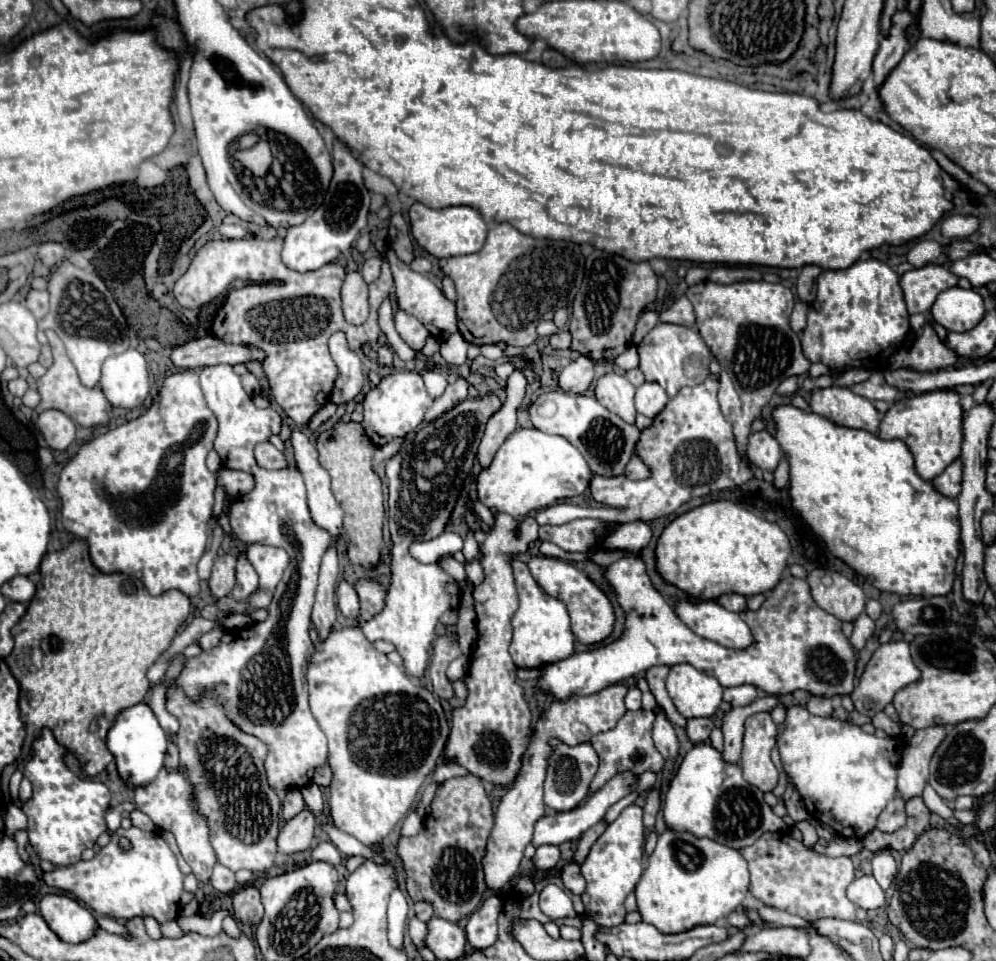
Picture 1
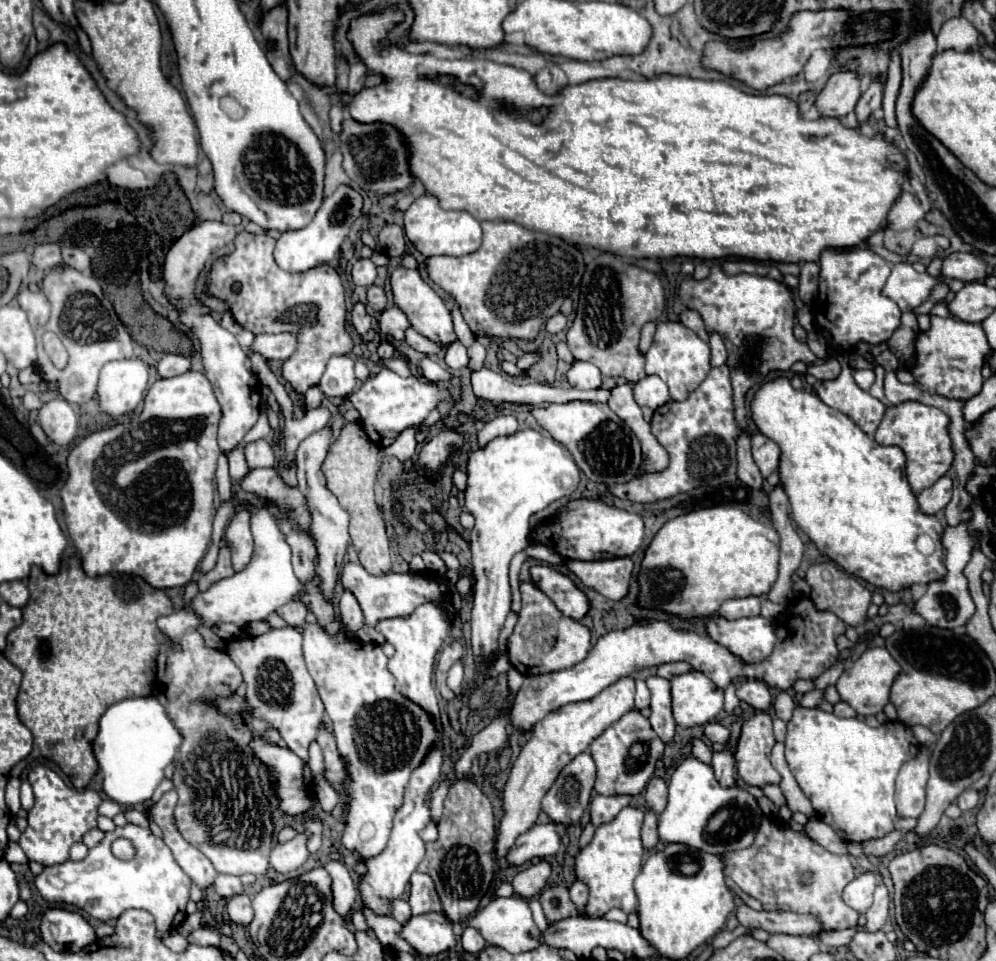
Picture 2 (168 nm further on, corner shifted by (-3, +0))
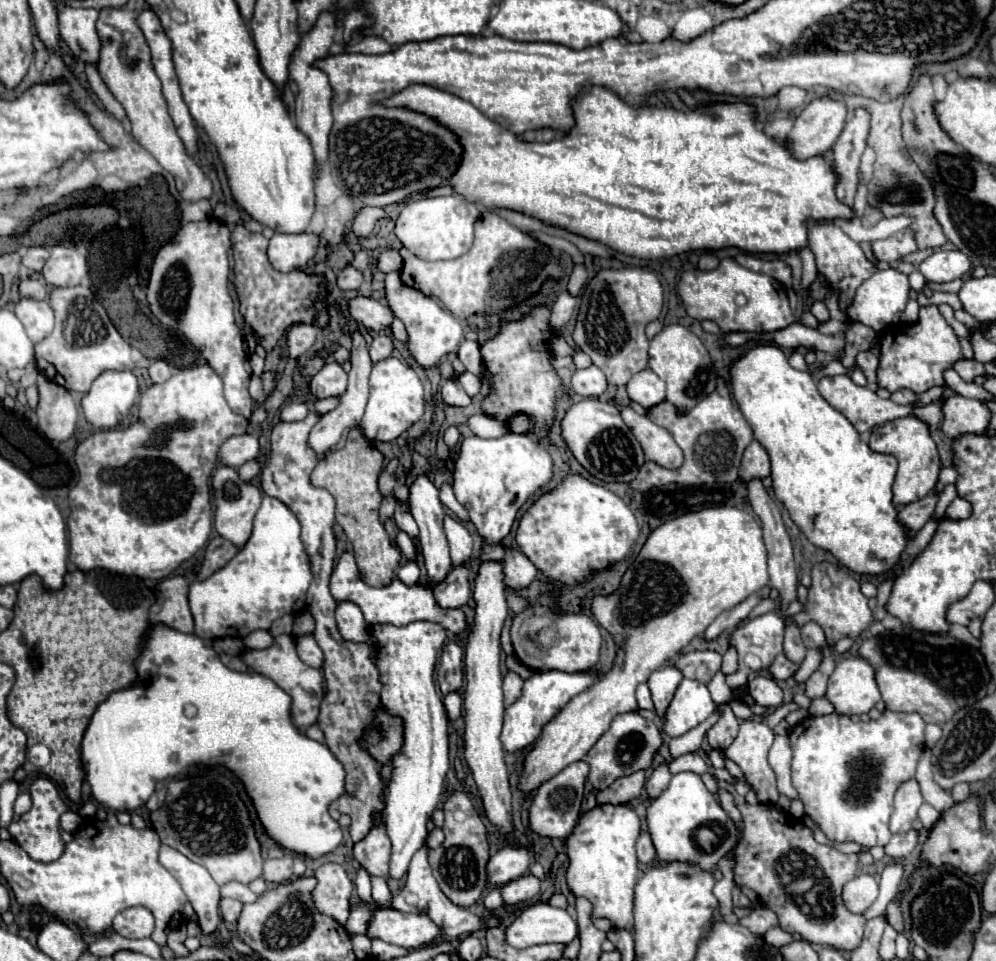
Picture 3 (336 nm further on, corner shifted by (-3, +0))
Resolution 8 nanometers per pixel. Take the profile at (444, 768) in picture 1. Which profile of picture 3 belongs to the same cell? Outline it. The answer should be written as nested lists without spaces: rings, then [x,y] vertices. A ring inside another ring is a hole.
[[[508,672],[504,676],[504,704],[512,704],[520,698],[520,692],[522,692],[522,678],[516,674],[516,672]]]

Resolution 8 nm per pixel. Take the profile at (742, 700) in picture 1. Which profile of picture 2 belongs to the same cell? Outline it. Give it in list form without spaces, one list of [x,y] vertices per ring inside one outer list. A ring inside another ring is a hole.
[[[746,680],[742,686],[736,688],[736,696],[756,710],[766,710],[772,704],[772,694],[760,680]]]

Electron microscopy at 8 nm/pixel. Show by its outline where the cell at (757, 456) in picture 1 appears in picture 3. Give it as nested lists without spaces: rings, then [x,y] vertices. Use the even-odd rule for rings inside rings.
[[[756,440],[750,442],[750,446],[744,452],[738,474],[740,474],[742,482],[770,476],[770,458],[768,458],[766,450],[760,446],[760,442],[756,442]]]

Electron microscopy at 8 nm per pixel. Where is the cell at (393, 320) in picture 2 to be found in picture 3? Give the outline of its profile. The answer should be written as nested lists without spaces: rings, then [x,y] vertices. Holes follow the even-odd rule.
[[[356,296],[352,300],[346,302],[348,314],[350,318],[366,330],[374,330],[380,332],[384,328],[390,326],[392,322],[392,310],[382,306],[378,300],[374,298],[366,298],[366,296]]]

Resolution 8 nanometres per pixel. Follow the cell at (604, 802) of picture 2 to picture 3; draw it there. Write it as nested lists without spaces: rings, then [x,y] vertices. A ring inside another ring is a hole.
[[[634,772],[632,776],[620,776],[606,790],[596,794],[598,804],[626,804],[634,800],[644,786],[644,772]]]

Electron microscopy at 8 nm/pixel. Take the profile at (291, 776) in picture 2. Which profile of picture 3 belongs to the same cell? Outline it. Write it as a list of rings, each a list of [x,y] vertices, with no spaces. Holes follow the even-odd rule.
[[[166,624],[150,626],[144,648],[134,660],[138,678],[130,688],[112,692],[92,714],[82,740],[82,768],[92,796],[114,812],[132,812],[152,796],[156,782],[174,778],[194,766],[226,766],[240,776],[266,834],[288,852],[322,858],[342,844],[342,828],[328,814],[330,802],[344,790],[344,766],[322,742],[300,732],[290,716],[292,698],[258,672],[236,672],[222,664],[218,652],[196,634],[176,632]]]

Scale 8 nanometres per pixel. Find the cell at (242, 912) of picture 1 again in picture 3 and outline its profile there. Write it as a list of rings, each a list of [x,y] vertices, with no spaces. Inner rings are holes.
[[[222,898],[220,900],[220,916],[222,916],[222,920],[236,922],[240,912],[242,912],[242,904],[238,900],[232,900],[232,898]]]

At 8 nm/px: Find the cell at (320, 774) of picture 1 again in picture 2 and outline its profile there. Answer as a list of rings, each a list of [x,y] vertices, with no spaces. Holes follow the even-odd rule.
[[[316,742],[310,746],[310,770],[314,776],[324,774],[324,756],[322,756],[320,746]]]

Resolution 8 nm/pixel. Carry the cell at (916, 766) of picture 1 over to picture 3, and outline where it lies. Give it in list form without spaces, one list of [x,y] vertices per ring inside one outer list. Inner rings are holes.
[[[908,780],[904,782],[894,798],[894,812],[890,818],[890,832],[892,834],[900,834],[900,832],[908,832],[914,828],[916,822],[916,814],[918,808],[922,804],[922,794],[918,788],[916,780]]]

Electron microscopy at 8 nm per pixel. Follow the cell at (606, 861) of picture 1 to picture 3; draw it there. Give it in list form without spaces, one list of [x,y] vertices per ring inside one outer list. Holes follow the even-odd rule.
[[[600,804],[592,810],[580,814],[580,820],[572,834],[566,838],[566,856],[568,856],[568,888],[576,898],[586,898],[592,904],[592,916],[606,918],[614,928],[632,930],[632,906],[634,906],[634,886],[638,880],[638,858],[636,858],[636,840],[640,836],[640,818],[626,804]]]

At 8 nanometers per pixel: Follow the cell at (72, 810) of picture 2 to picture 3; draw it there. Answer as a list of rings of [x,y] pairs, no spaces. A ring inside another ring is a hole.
[[[38,778],[32,786],[30,786],[30,794],[32,794],[32,808],[20,816],[18,822],[12,822],[8,826],[8,832],[12,834],[12,838],[28,852],[30,858],[40,860],[40,862],[52,862],[58,860],[60,854],[64,852],[64,840],[60,838],[60,816],[62,812],[66,812],[66,804],[62,802],[56,786],[48,780],[48,778]]]

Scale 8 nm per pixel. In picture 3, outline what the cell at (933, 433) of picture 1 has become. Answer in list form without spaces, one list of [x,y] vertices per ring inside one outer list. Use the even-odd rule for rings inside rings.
[[[906,416],[906,418],[896,418],[892,422],[886,422],[884,426],[872,432],[868,446],[874,452],[892,454],[898,460],[898,472],[892,486],[892,498],[896,506],[906,506],[910,502],[916,502],[934,490],[942,464],[936,452],[936,444],[930,438],[928,426],[922,420],[914,416]]]

